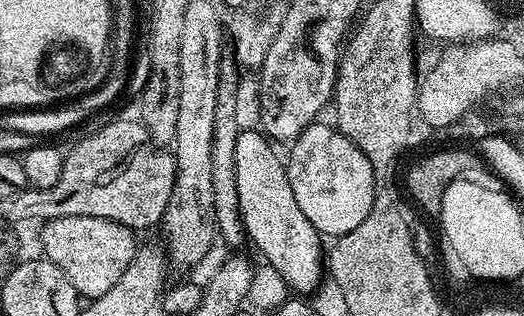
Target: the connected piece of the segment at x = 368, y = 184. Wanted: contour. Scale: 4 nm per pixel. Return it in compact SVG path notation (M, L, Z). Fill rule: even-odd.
M321 124L308 125L292 142L289 157L287 153L287 168L299 211L311 219L318 233L336 239L347 235L347 231L355 231L355 227L367 219L373 209L377 181L371 163L367 163L367 155L346 139L340 129Z

